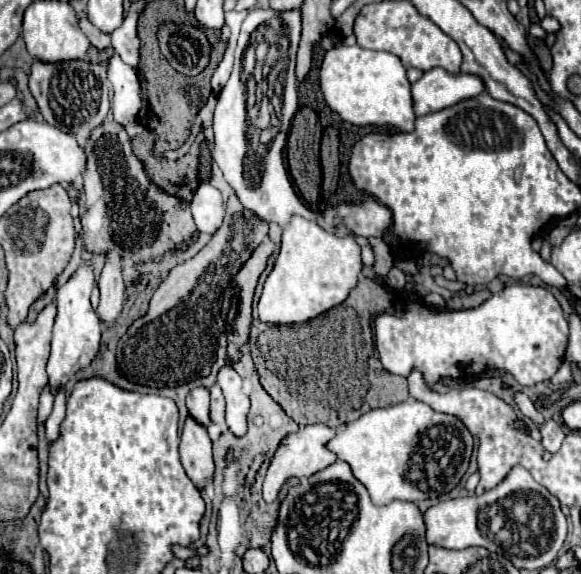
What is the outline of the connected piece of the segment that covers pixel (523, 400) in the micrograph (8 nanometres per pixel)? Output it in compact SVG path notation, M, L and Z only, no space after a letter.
M515 392L514 400L522 414L532 419L534 423L540 425L545 422L541 411L534 405L527 395L521 392Z

